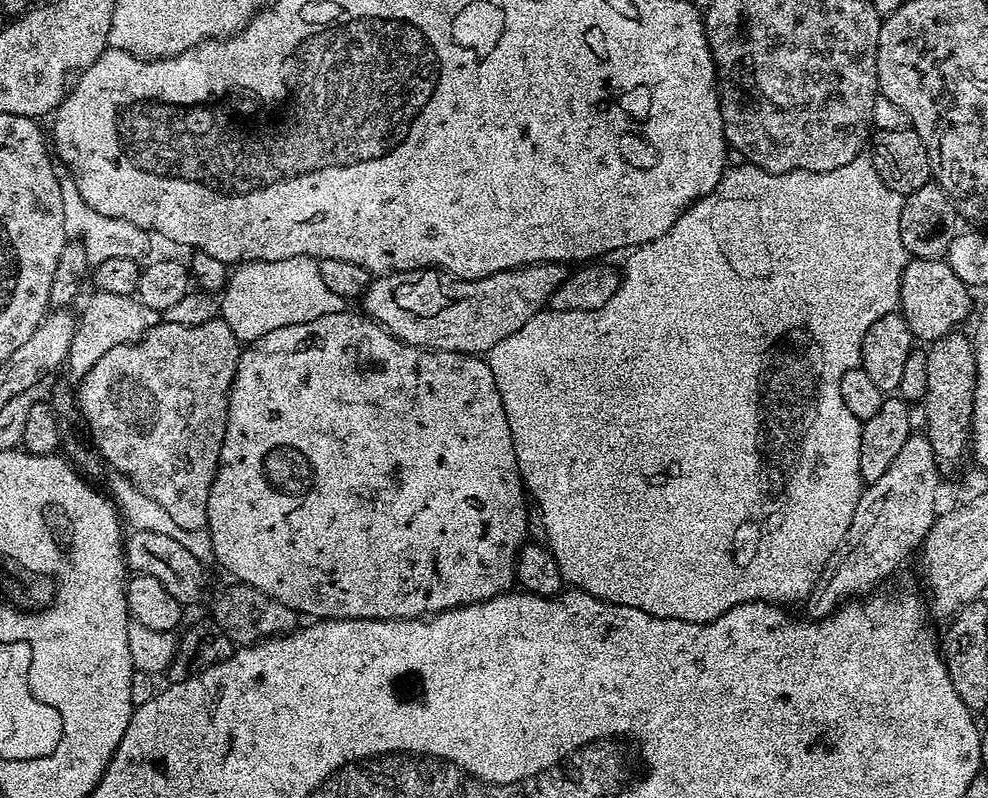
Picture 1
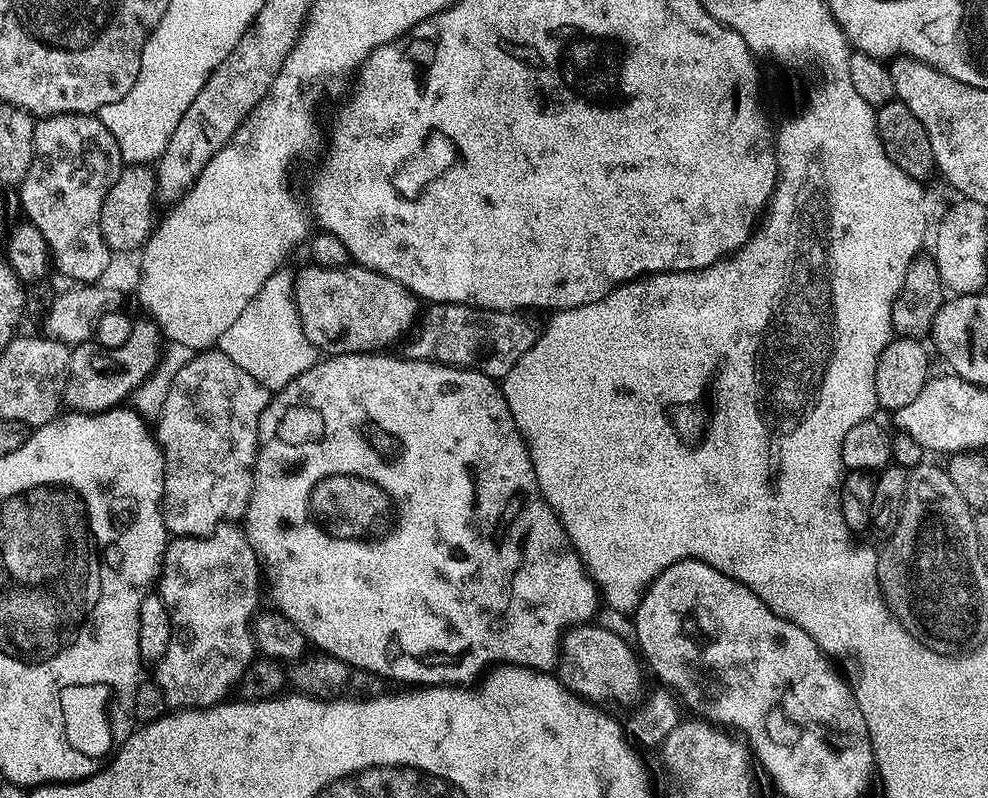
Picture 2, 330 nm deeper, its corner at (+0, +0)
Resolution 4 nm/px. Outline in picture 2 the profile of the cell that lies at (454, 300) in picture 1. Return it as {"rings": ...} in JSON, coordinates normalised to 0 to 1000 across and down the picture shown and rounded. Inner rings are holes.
{"rings":[[[311,333],[298,346],[300,387],[304,393],[310,424],[325,442],[333,447],[348,446],[351,441],[381,441],[392,431],[408,427],[418,415],[427,391],[427,381],[402,351],[383,343],[373,336],[353,333],[351,336],[322,336]]]}

